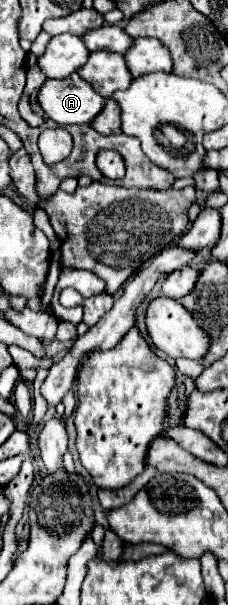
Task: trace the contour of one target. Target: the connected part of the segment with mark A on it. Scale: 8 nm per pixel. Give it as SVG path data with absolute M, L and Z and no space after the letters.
M77 74L63 80L45 80L37 100L45 114L59 124L87 124L105 104L105 98Z

